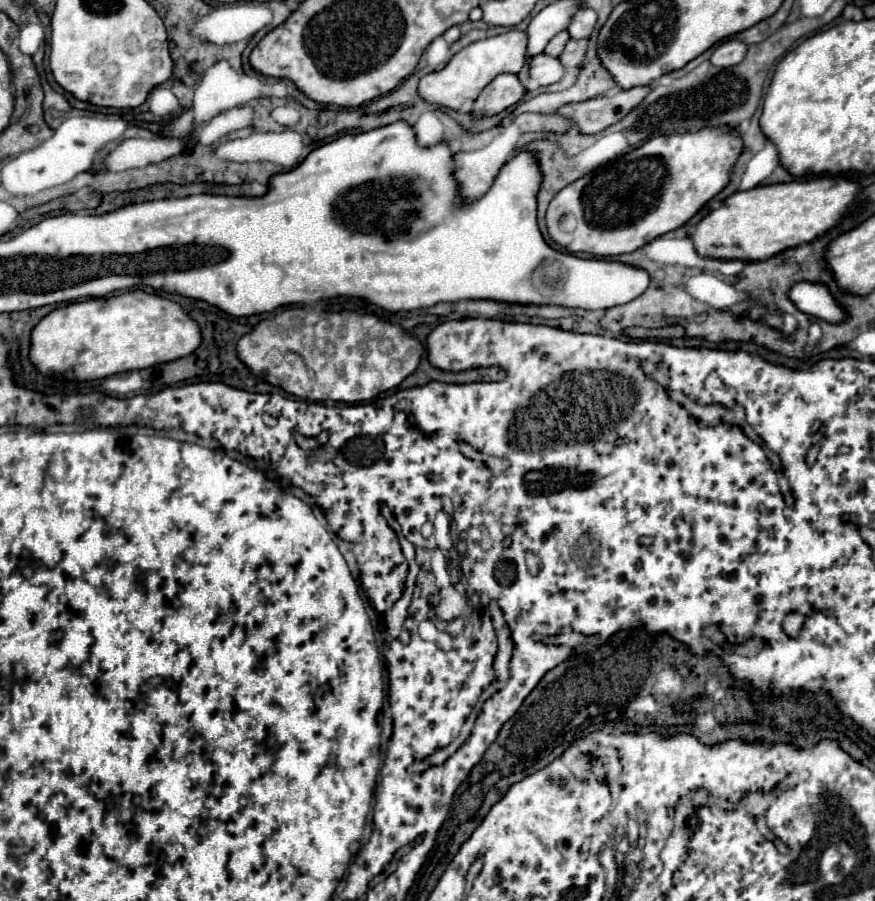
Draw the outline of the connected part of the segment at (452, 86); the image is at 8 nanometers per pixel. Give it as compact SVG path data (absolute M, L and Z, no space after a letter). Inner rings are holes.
M507 31L503 35L487 37L477 43L461 49L453 59L435 73L429 73L419 83L419 95L429 101L449 109L463 109L467 101L475 101L479 93L501 73L519 73L525 65L525 49L527 49L527 31Z

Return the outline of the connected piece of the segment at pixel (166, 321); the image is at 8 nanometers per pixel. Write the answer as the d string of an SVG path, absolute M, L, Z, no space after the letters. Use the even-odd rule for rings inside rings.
M141 289L115 297L87 299L51 311L31 333L31 363L45 375L79 371L81 379L147 369L191 355L201 345L201 329L183 307Z

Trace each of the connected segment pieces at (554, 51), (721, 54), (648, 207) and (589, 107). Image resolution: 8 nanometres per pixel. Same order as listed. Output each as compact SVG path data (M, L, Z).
M561 31L561 33L557 33L557 35L547 43L545 53L547 53L547 55L551 55L551 57L559 57L559 55L561 55L561 51L565 49L567 41L569 41L569 31Z
M727 39L723 41L711 55L711 63L717 67L733 67L741 63L747 55L747 45L739 39Z
M703 127L695 133L657 135L631 153L605 163L595 173L585 175L559 191L547 211L549 235L569 253L583 251L595 257L633 253L653 239L683 227L709 199L721 193L729 183L731 169L741 153L743 139L731 127Z
M649 85L621 89L615 95L601 95L583 103L565 105L557 113L569 117L581 129L581 133L601 133L633 111L633 107L637 107L637 103L641 103L649 91Z

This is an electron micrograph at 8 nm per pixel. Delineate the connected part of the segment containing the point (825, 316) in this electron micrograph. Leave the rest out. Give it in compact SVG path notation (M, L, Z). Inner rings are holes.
M799 281L789 289L789 299L795 307L807 315L829 323L843 323L849 319L849 313L837 303L829 287L815 281Z

